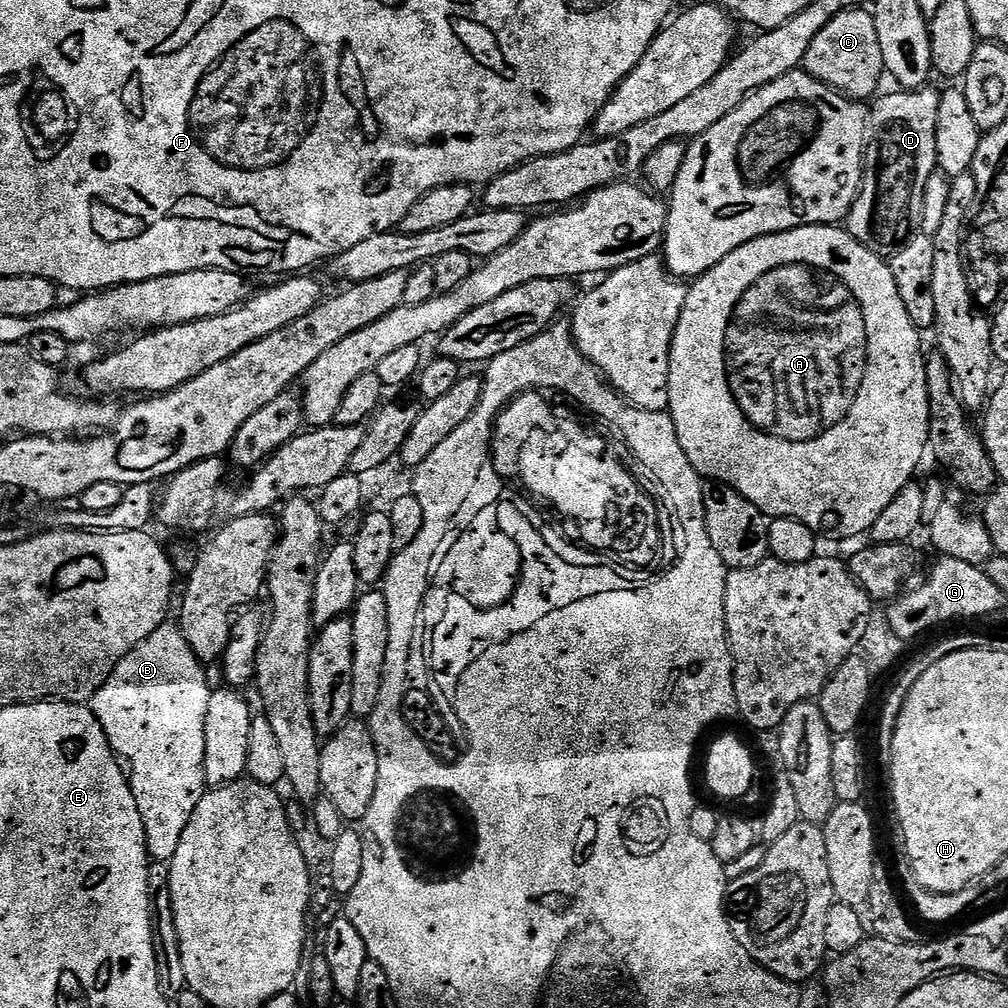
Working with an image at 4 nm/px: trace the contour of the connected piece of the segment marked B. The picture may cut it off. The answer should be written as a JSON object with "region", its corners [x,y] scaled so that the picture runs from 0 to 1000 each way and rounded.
{"region":[[[164,617],[161,621],[157,621],[157,625],[153,625],[153,629],[149,629],[149,633],[137,637],[137,641],[133,641],[133,645],[129,645],[129,649],[125,649],[125,653],[117,657],[113,669],[109,669],[107,676],[89,691],[91,707],[97,712],[109,740],[129,767],[133,796],[137,796],[137,808],[141,808],[141,815],[145,823],[147,847],[155,855],[171,854],[177,843],[177,835],[181,835],[181,827],[185,827],[185,819],[188,819],[188,812],[192,812],[192,804],[196,804],[196,796],[200,796],[203,786],[208,782],[204,772],[204,704],[208,704],[208,688],[212,683],[211,680],[206,680],[206,671],[202,668],[202,663],[203,660],[192,649],[192,645],[188,645],[188,637],[185,637],[178,622],[174,618]]]}

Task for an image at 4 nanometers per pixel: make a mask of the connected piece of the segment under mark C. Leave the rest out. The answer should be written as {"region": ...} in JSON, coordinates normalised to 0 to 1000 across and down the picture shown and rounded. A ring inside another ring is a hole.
{"region":[[[845,8],[842,12],[831,14],[822,24],[815,26],[812,38],[804,42],[804,50],[800,50],[796,67],[844,99],[864,100],[870,94],[869,86],[872,85],[873,78],[878,78],[879,75],[875,46],[871,46],[868,15],[856,8]]]}

